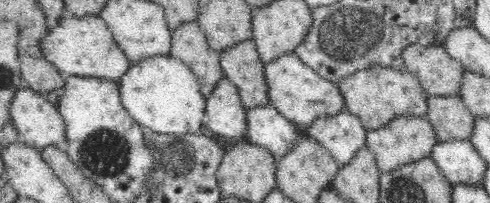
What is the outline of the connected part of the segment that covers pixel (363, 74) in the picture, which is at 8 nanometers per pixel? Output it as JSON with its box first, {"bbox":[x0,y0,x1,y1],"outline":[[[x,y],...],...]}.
{"bbox":[337,66,429,130],"outline":[[[367,66],[339,78],[337,86],[343,95],[345,109],[358,116],[366,130],[381,128],[395,116],[426,117],[429,94],[417,77],[407,70],[394,69],[393,66]]]}

